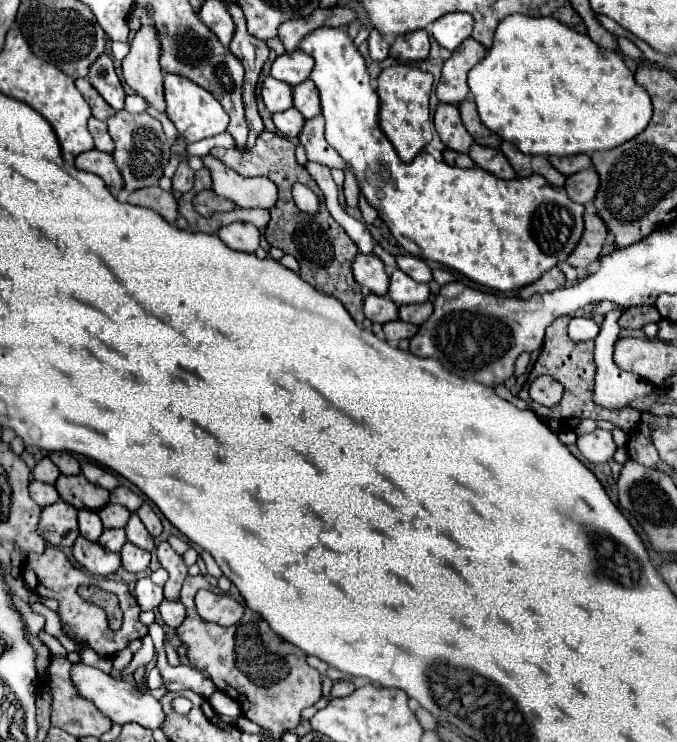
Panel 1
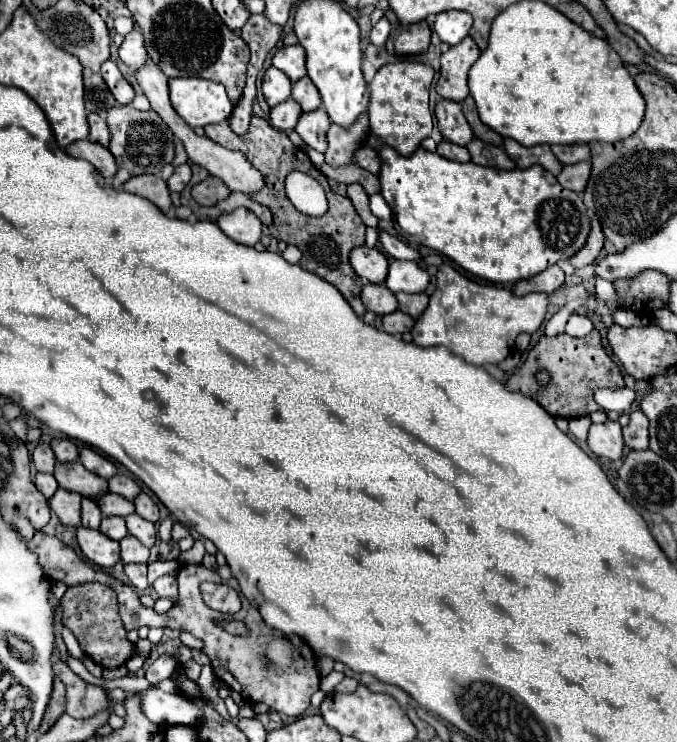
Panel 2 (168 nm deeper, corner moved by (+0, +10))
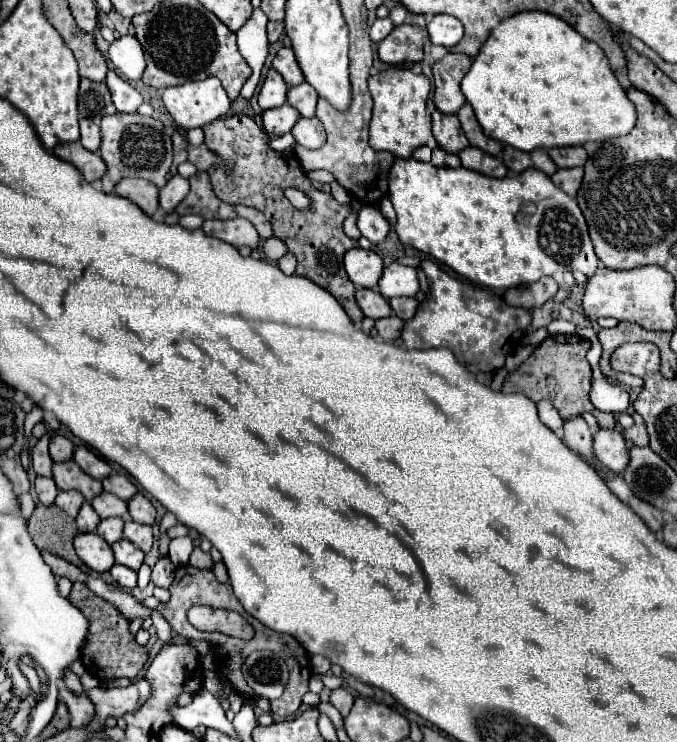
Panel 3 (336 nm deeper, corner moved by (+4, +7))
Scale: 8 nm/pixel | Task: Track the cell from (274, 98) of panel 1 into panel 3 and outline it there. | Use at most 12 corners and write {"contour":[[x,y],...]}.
{"contour":[[275,69],[259,91],[261,109],[273,109],[285,103],[287,85]]}

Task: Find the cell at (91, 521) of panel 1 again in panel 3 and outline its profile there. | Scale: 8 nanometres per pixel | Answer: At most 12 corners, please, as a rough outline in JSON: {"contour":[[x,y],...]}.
{"contour":[[85,501],[77,527],[81,533],[91,533],[99,525],[99,515]]}

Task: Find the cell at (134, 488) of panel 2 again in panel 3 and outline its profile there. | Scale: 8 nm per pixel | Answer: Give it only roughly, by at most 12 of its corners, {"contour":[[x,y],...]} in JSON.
{"contour":[[113,473],[103,479],[103,489],[129,501],[137,487],[125,475]]}

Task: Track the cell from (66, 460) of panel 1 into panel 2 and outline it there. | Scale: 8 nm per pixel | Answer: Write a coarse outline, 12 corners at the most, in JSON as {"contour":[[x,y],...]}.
{"contour":[[69,438],[51,440],[57,458],[79,458],[77,446]]}

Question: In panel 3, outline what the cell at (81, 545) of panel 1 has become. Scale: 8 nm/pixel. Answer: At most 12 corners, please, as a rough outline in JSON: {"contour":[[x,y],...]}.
{"contour":[[77,533],[79,559],[97,573],[115,565],[111,545],[95,533]]}

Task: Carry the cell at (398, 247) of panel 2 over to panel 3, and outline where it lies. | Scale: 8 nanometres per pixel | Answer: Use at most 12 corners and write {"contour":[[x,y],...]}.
{"contour":[[363,205],[357,227],[373,245],[385,241],[389,223],[381,211]]}

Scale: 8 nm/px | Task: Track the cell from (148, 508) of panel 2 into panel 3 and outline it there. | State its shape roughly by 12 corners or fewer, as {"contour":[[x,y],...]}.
{"contour":[[137,493],[129,501],[129,515],[137,523],[153,525],[155,507]]}

